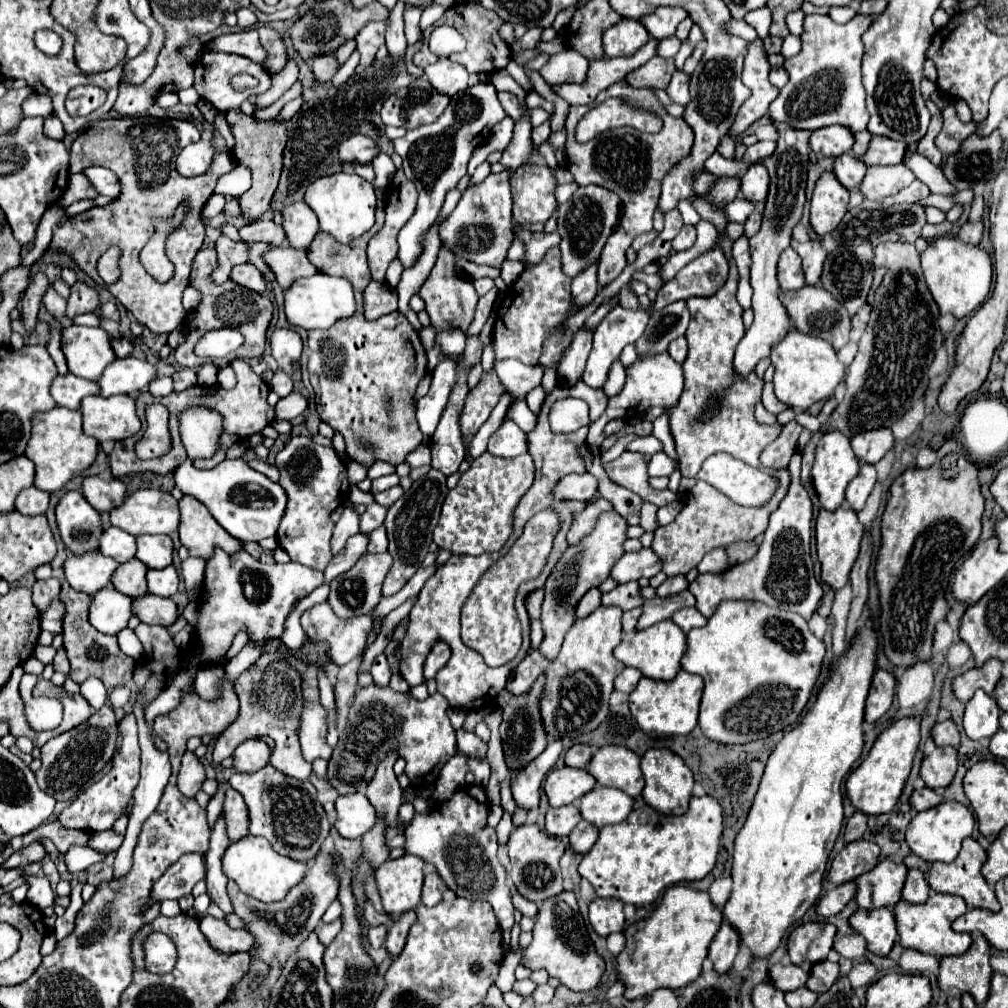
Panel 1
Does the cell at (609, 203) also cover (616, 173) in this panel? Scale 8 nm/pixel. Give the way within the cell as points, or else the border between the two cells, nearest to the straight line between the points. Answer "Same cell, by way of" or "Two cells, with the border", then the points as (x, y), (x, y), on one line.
Two cells, with the border (579, 187), (592, 184), (600, 185), (615, 192), (621, 200), (619, 224), (610, 234), (602, 253), (599, 255), (599, 260)

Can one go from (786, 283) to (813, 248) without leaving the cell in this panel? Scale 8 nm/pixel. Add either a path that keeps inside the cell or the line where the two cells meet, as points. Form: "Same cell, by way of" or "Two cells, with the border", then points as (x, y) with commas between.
Two cells, with the border (791, 247), (800, 255), (802, 268), (805, 274), (805, 281), (807, 285)

